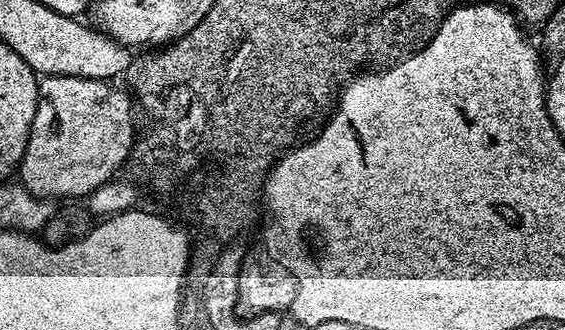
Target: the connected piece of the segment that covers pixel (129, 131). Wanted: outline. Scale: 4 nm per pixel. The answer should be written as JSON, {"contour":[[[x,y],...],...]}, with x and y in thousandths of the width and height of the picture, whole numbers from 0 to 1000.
{"contour":[[[136,230],[71,233],[69,312],[48,458],[34,488],[32,548],[67,600],[152,603],[173,564],[198,548],[196,524],[230,482],[241,403],[235,297],[223,270]]]}

